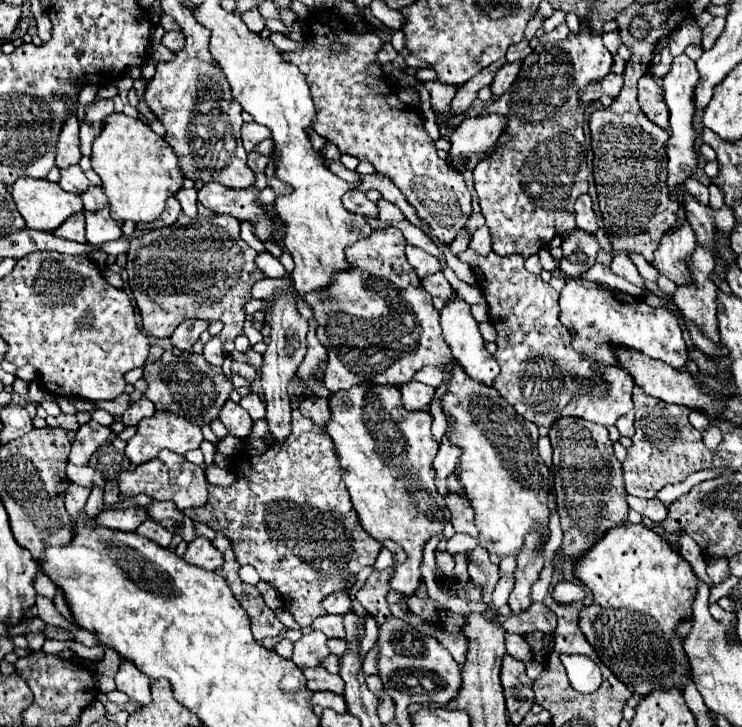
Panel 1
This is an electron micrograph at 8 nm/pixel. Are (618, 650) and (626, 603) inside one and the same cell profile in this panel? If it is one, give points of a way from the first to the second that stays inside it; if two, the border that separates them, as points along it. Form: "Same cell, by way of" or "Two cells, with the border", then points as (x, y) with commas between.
Same cell, by way of (632, 630)

